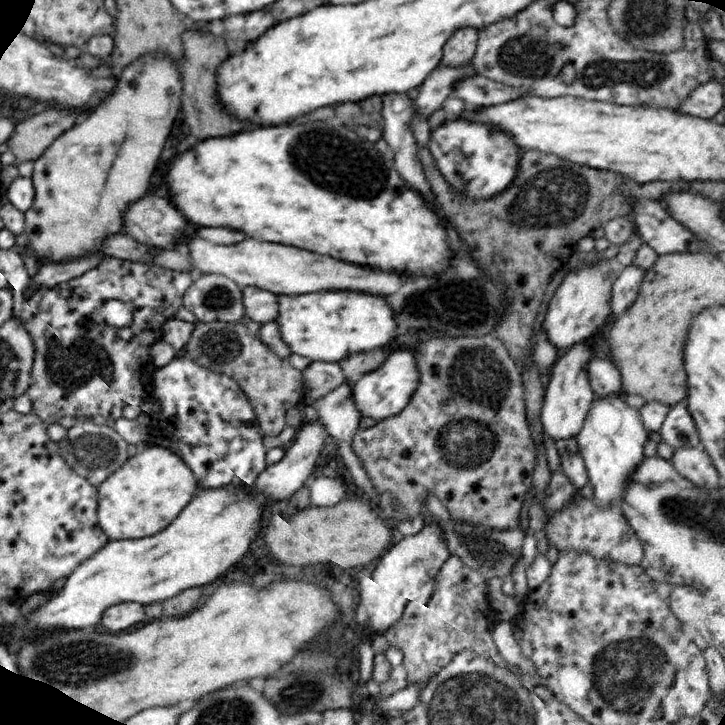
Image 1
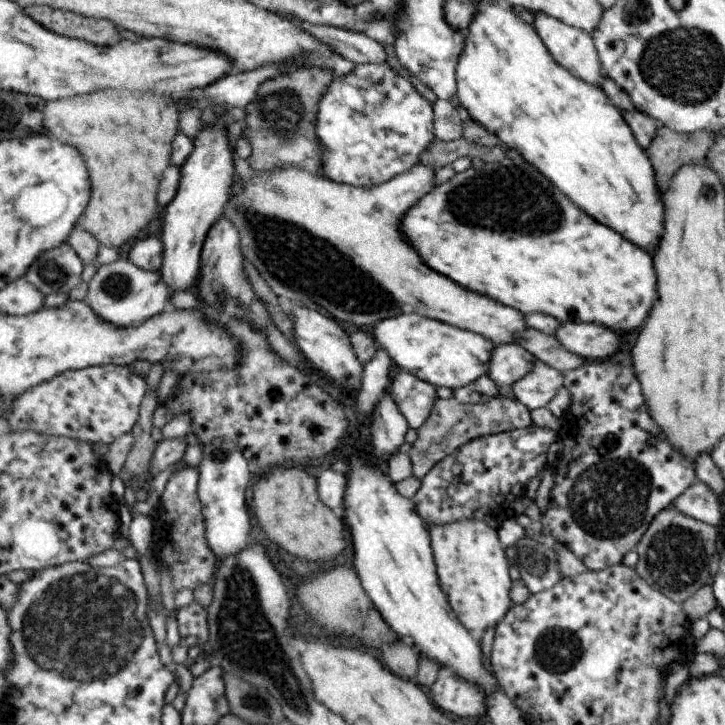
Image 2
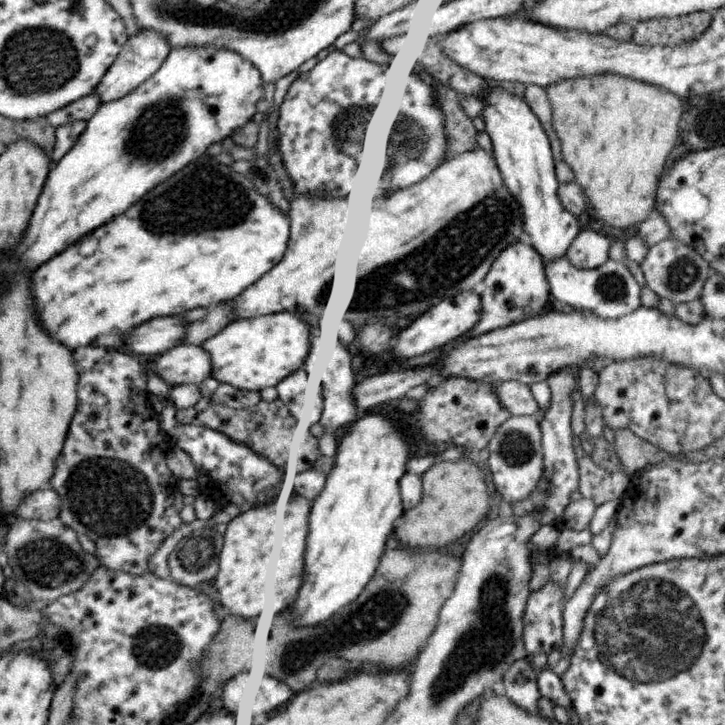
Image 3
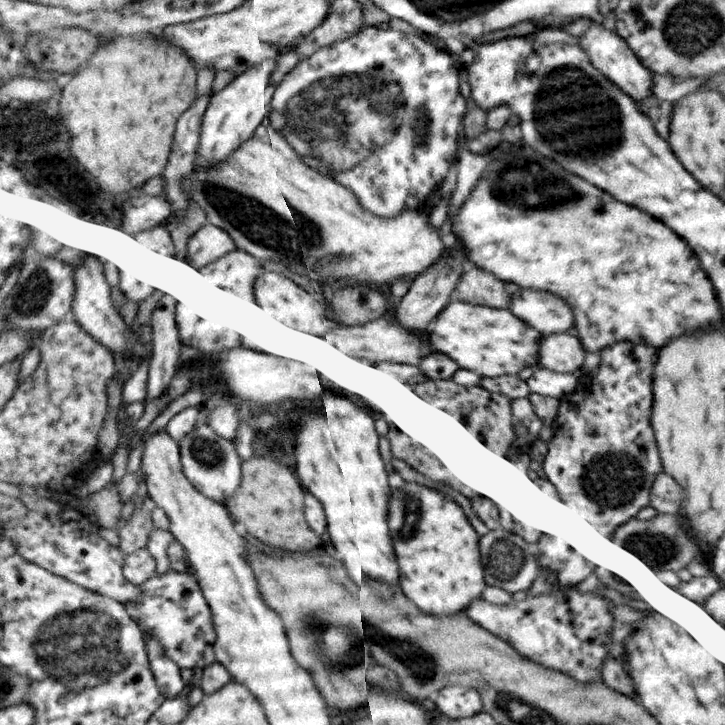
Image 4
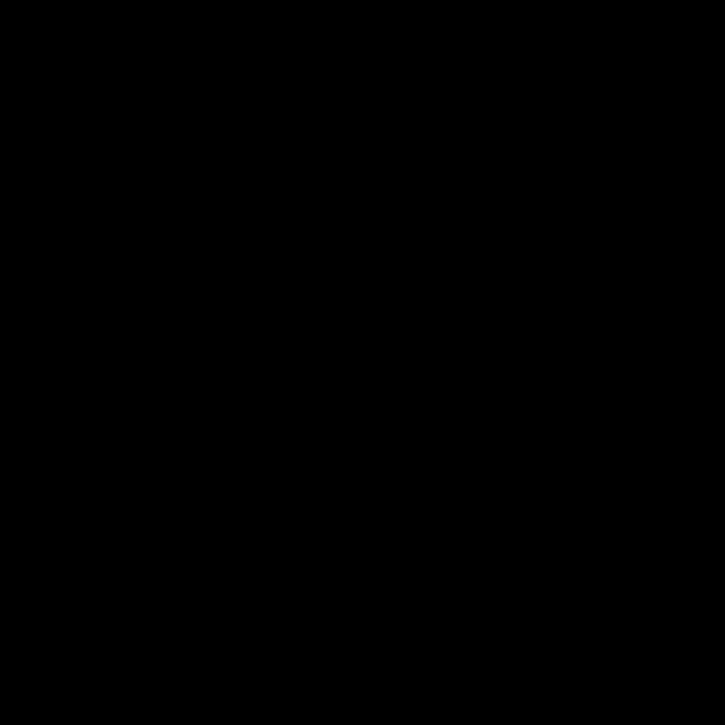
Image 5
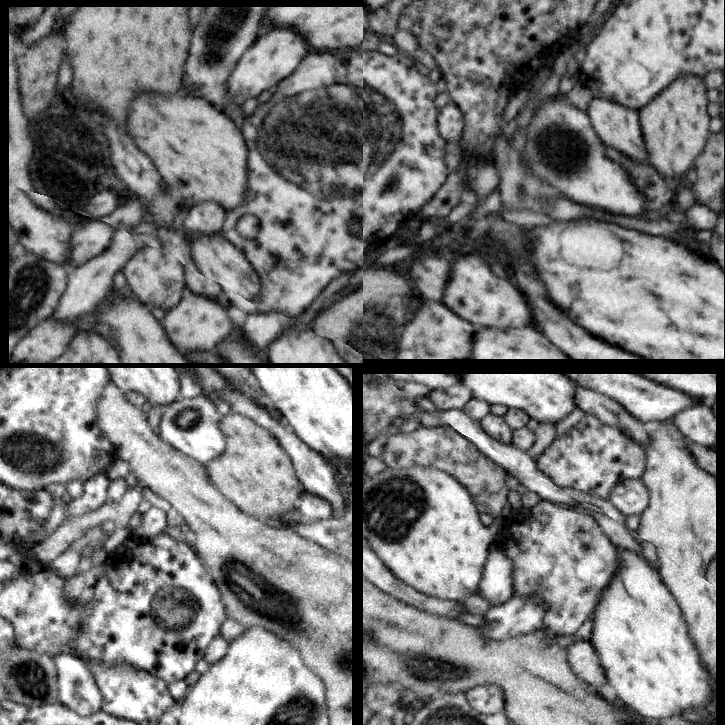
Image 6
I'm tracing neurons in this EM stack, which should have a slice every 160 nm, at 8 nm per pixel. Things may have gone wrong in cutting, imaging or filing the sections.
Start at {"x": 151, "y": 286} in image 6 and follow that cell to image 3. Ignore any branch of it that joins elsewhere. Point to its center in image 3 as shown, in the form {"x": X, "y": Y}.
{"x": 588, "y": 249}

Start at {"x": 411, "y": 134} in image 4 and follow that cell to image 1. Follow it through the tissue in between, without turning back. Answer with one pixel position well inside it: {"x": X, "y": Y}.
{"x": 475, "y": 160}

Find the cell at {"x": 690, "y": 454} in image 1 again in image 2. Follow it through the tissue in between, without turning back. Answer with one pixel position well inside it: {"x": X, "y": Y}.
{"x": 22, "y": 298}

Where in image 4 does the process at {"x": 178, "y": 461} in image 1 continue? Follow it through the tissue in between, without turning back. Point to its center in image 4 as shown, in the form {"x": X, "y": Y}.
{"x": 442, "y": 571}

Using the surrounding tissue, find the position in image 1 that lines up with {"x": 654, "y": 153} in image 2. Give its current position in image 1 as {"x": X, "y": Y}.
{"x": 212, "y": 45}

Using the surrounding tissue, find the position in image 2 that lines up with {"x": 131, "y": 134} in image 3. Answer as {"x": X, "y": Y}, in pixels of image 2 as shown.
{"x": 586, "y": 136}

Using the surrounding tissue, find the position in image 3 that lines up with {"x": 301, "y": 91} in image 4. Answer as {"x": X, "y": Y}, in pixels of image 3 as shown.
{"x": 436, "y": 114}

